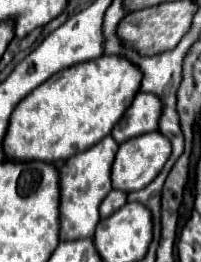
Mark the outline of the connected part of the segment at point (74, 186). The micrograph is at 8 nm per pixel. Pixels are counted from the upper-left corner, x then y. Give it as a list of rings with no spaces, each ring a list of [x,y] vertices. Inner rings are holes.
[[[108,135],[100,143],[96,143],[94,147],[86,149],[84,153],[72,155],[60,167],[60,187],[62,187],[62,199],[60,199],[62,231],[60,231],[60,235],[62,235],[62,241],[94,235],[96,223],[100,221],[98,207],[100,207],[102,199],[108,195],[108,191],[112,189],[110,167],[112,167],[112,159],[116,157],[118,147],[120,145]]]

